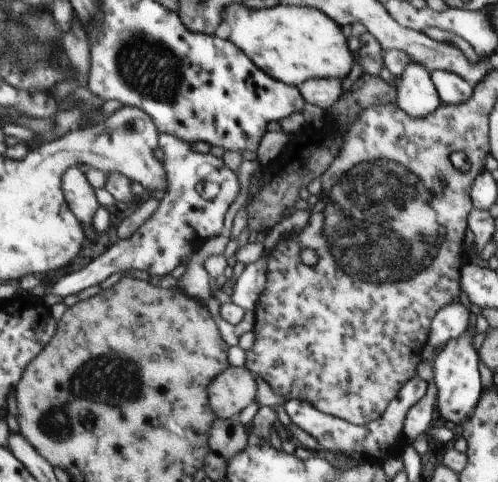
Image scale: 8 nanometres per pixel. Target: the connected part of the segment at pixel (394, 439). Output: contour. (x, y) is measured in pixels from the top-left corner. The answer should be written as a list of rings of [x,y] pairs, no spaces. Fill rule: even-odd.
[[[415,376],[402,387],[395,399],[390,400],[386,410],[382,412],[378,420],[367,424],[351,424],[351,421],[321,413],[318,408],[307,401],[288,399],[282,406],[291,423],[303,430],[305,434],[312,436],[318,443],[318,448],[333,453],[359,452],[363,456],[363,461],[382,464],[389,457],[401,456],[403,448],[410,445],[403,434],[403,432],[407,432],[407,416],[411,416],[411,408],[415,408],[415,404],[419,404],[419,400],[423,400],[423,396],[427,396],[427,388],[431,388],[431,384],[427,382],[427,380]]]

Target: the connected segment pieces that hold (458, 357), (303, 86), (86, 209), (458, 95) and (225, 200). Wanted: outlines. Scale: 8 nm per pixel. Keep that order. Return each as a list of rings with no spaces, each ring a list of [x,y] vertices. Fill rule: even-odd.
[[[466,333],[449,339],[433,361],[432,380],[436,386],[434,404],[439,416],[449,422],[463,422],[472,413],[479,394],[482,394],[477,374],[477,351],[471,346],[471,339]]]
[[[333,77],[307,79],[296,87],[301,91],[304,101],[315,104],[325,111],[342,93],[341,79]]]
[[[71,167],[66,175],[62,176],[60,187],[69,204],[70,211],[74,213],[85,227],[91,225],[91,216],[99,208],[95,199],[93,187],[87,182],[85,175],[77,167]]]
[[[431,71],[429,76],[441,104],[456,105],[471,96],[473,85],[456,74],[447,71]]]
[[[158,133],[158,145],[163,148],[164,153],[161,162],[166,172],[166,190],[162,199],[158,202],[157,208],[141,224],[139,230],[133,232],[127,238],[117,239],[109,248],[96,258],[93,258],[87,265],[75,268],[73,272],[59,277],[52,285],[50,291],[45,288],[45,294],[50,293],[55,296],[76,294],[88,286],[97,286],[107,276],[111,276],[113,272],[142,271],[143,273],[146,272],[149,277],[153,274],[155,276],[167,276],[175,266],[187,262],[188,258],[205,239],[217,236],[223,230],[223,214],[225,214],[229,204],[235,200],[239,192],[239,179],[236,173],[227,169],[221,158],[214,157],[209,153],[196,153],[189,143],[179,140],[170,134]],[[195,184],[218,184],[215,198],[203,200],[199,196],[199,192],[195,190]]]

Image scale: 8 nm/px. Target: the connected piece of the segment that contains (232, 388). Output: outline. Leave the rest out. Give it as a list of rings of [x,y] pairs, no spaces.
[[[245,366],[226,368],[209,384],[207,394],[214,414],[229,419],[255,402],[255,374]]]

